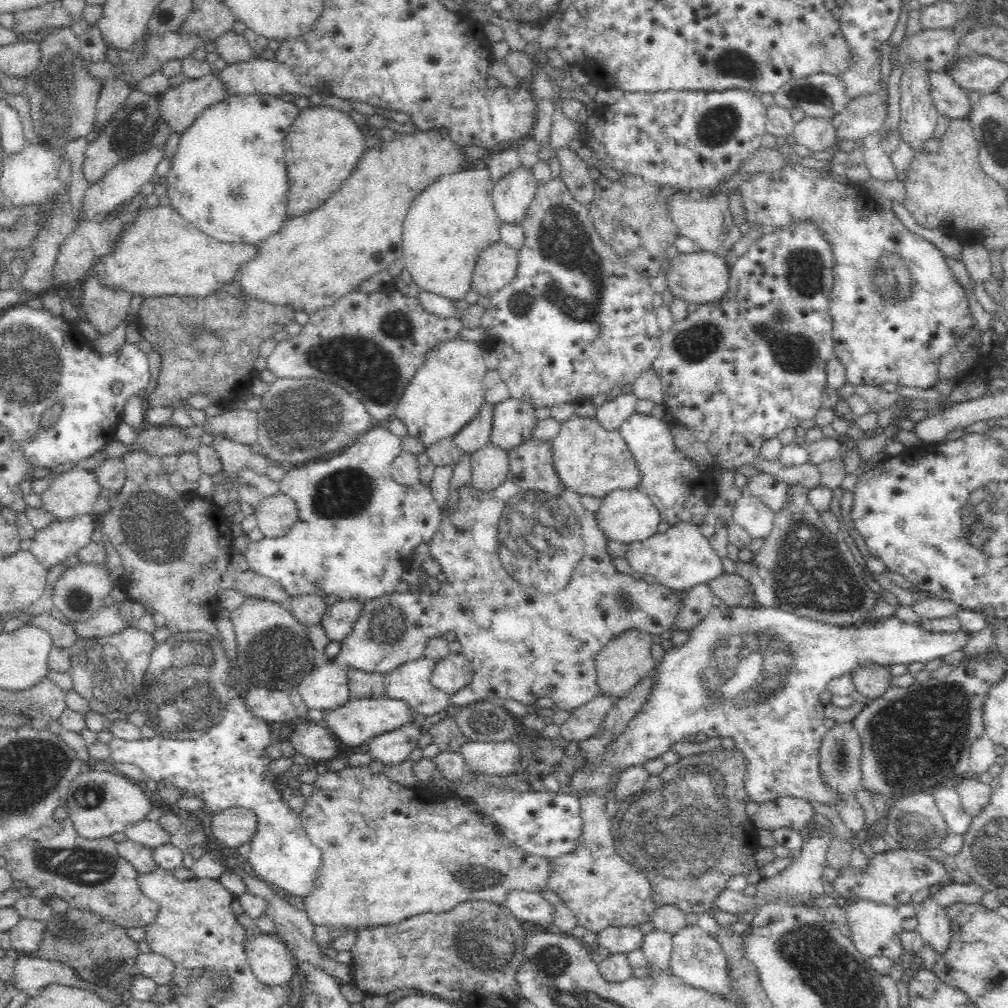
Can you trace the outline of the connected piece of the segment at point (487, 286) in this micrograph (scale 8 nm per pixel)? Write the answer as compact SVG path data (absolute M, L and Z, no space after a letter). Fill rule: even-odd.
M501 238L486 246L472 268L471 292L490 297L509 284L518 268L518 249L508 246Z

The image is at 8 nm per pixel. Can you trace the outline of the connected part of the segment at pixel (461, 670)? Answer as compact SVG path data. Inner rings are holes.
M461 651L450 653L437 661L429 679L438 690L450 695L470 684L472 676L474 676L473 666Z

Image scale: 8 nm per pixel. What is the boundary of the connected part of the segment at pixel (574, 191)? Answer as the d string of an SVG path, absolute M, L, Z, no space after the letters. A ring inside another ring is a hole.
M567 145L553 150L561 168L559 178L564 181L570 194L582 206L586 206L594 198L594 176L586 167L586 163L573 150L570 150L570 147Z

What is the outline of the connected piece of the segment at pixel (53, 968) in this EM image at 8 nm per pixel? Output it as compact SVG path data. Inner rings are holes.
M34 954L19 955L14 960L10 990L19 990L30 998L36 996L40 990L50 984L60 984L94 992L99 998L112 1001L114 1005L122 1003L121 998L116 996L114 988L91 984L62 962L37 958Z

